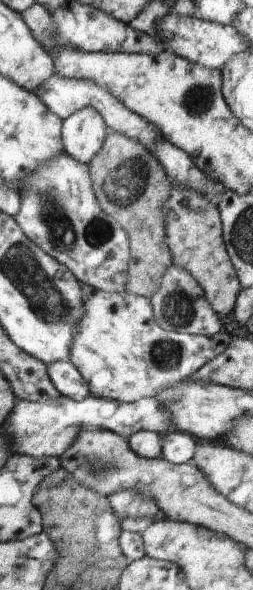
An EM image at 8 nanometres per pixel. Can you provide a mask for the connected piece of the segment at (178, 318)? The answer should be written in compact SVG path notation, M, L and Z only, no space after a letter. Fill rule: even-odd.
M175 263L165 270L160 289L152 296L151 303L156 324L164 330L211 337L222 328L220 317L208 306L202 288L189 273L177 267Z

